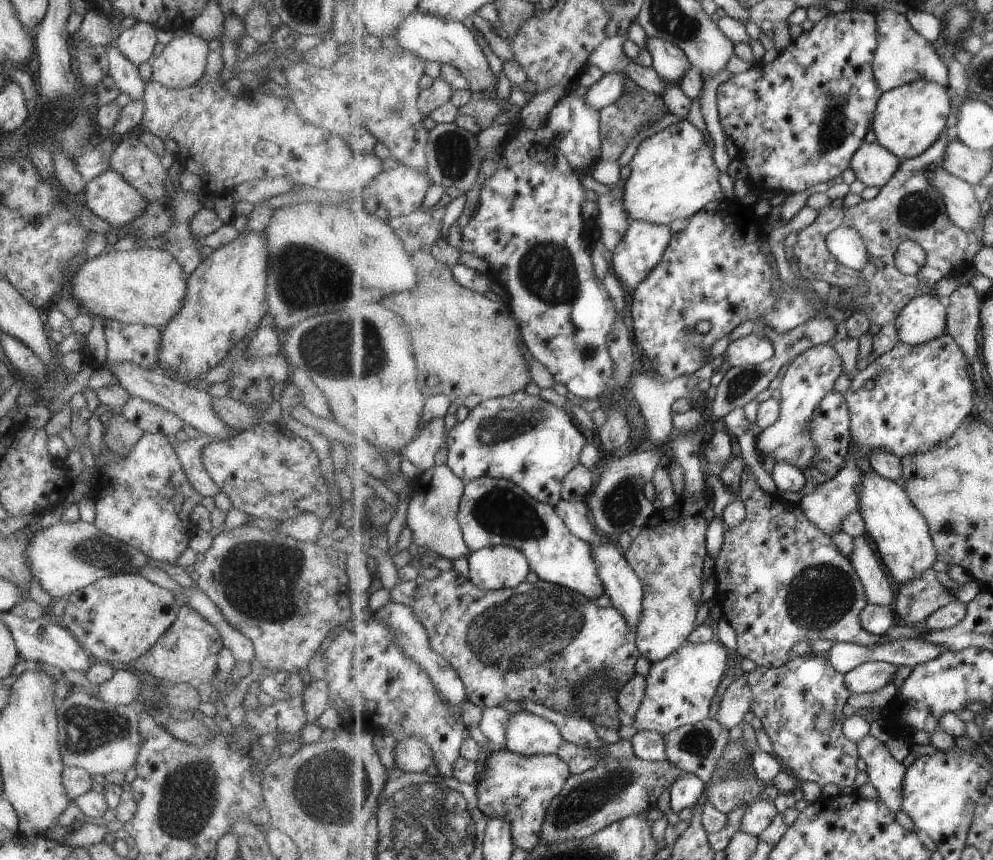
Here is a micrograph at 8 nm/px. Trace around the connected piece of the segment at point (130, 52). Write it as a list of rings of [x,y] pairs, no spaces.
[[[137,22],[120,32],[115,44],[130,62],[140,66],[143,62],[150,62],[154,57],[156,31],[151,24]]]

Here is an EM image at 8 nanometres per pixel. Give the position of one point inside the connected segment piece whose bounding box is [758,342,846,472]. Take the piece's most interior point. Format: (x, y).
(811, 377)

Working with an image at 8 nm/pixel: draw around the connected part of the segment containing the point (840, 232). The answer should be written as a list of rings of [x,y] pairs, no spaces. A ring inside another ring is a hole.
[[[839,226],[829,236],[829,248],[842,264],[864,270],[870,262],[866,239],[857,228]]]

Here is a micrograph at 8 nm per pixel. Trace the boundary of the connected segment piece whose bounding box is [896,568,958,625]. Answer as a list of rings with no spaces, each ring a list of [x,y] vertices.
[[[932,568],[922,578],[900,585],[898,600],[896,607],[902,619],[908,624],[925,625],[936,610],[958,601],[958,597],[944,586],[938,572]]]

